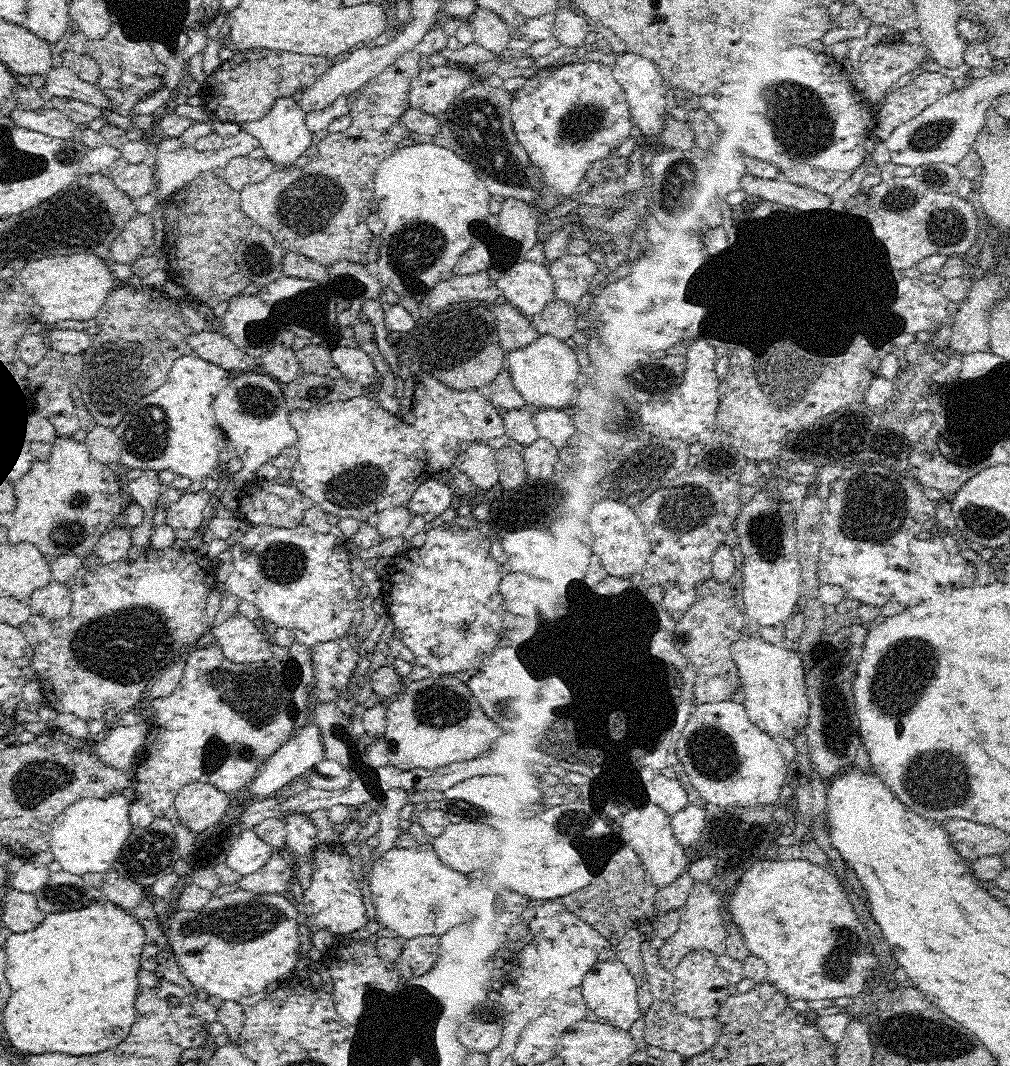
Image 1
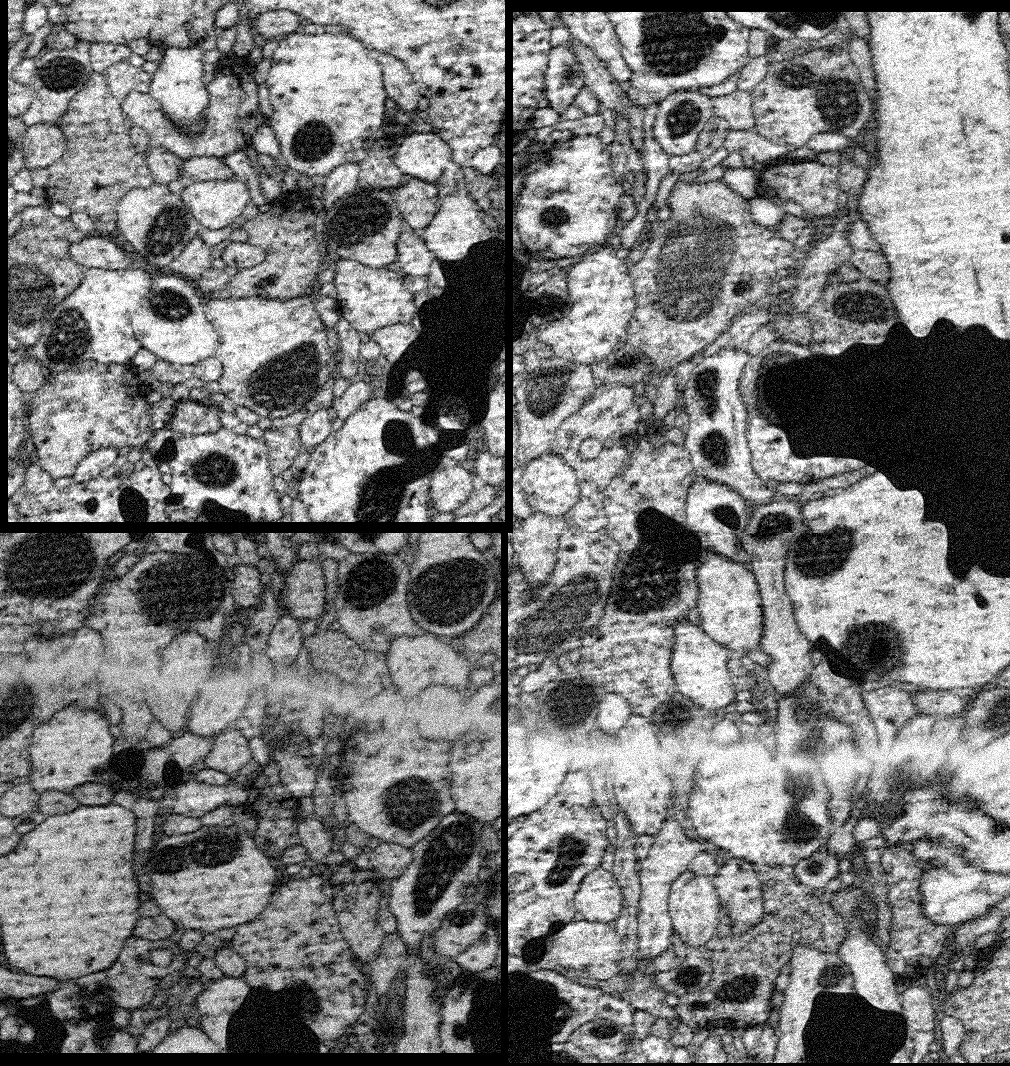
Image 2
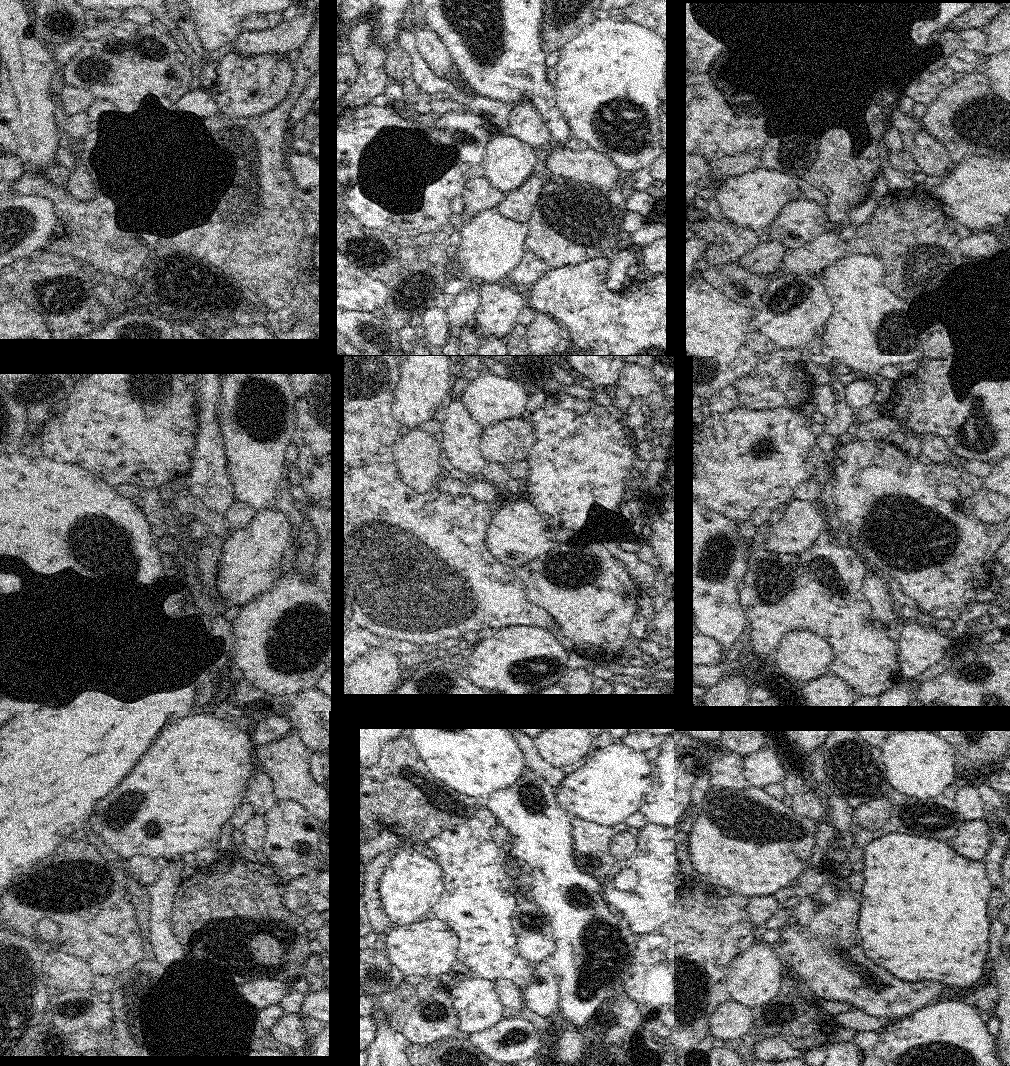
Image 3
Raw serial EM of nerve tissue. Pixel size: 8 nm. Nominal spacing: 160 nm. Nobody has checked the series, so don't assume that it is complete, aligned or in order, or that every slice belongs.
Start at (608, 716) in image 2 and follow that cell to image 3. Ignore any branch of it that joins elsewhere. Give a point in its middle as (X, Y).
(350, 643)

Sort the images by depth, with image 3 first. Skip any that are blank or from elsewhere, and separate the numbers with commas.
3, 1, 2

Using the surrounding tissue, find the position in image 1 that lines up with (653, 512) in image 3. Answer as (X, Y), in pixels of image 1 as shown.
(370, 652)

